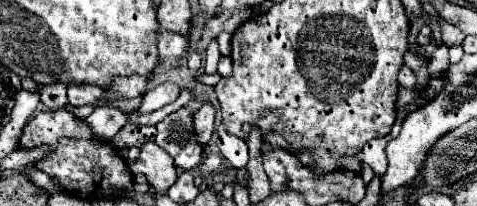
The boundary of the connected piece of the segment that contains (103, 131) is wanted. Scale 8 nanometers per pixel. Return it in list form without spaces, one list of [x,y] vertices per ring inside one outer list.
[[[97,106],[85,122],[91,126],[93,134],[99,140],[113,140],[113,136],[127,124],[127,114],[121,114],[119,110],[113,110],[109,106]]]

